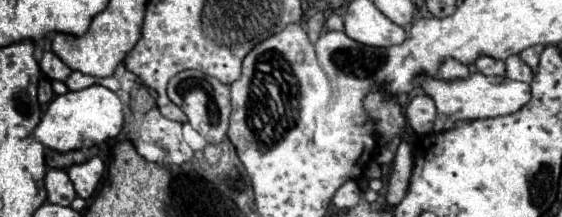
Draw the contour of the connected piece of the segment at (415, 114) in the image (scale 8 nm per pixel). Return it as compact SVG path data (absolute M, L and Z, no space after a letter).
M416 96L406 108L406 116L416 134L432 132L434 118L436 118L434 100L430 96Z

